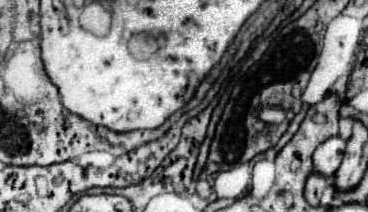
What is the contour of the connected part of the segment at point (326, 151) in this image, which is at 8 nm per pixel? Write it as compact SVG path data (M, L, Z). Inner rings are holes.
M339 136L325 140L313 154L313 170L325 178L331 178L343 158L345 152L345 140L341 140Z

